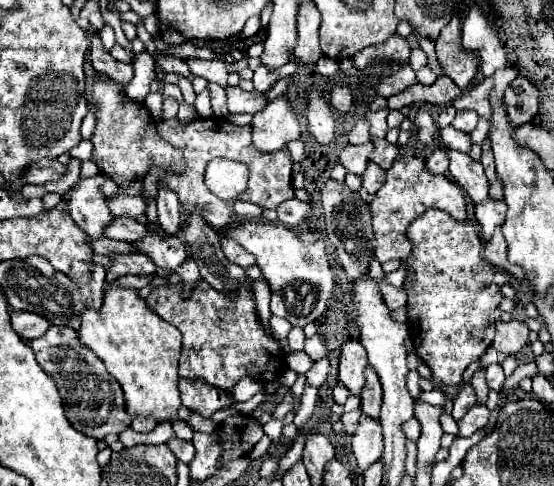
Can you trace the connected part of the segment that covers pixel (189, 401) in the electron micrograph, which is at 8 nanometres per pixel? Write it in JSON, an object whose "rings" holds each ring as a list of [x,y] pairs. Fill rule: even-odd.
{"rings":[[[180,378],[180,396],[182,396],[182,404],[188,410],[198,412],[204,418],[210,418],[214,412],[224,410],[234,402],[232,392],[220,390],[206,382],[202,382],[202,390],[200,390],[200,382],[188,378]]]}

